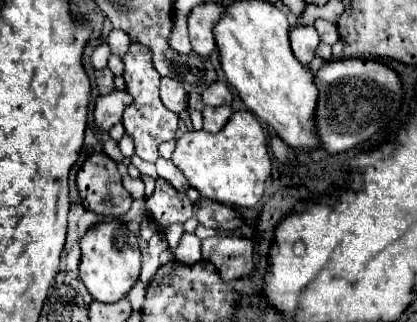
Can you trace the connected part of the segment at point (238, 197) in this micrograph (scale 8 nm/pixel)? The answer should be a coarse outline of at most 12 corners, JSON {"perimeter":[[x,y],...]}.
{"perimeter":[[250,110],[186,132],[172,162],[204,198],[256,206],[270,178]]}

